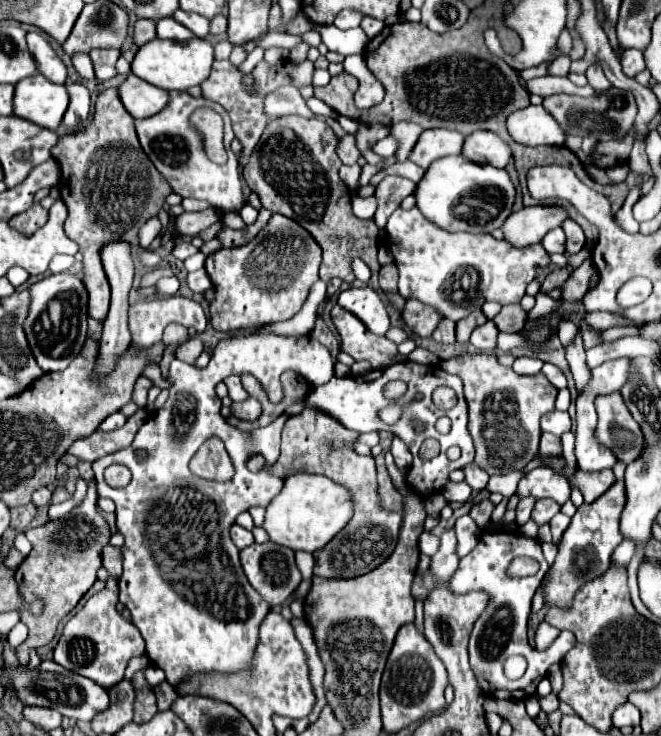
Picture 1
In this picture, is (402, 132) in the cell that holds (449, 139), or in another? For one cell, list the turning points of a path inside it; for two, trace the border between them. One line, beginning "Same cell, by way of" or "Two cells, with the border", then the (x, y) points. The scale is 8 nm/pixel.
Two cells, with the border (408, 159), (423, 130)

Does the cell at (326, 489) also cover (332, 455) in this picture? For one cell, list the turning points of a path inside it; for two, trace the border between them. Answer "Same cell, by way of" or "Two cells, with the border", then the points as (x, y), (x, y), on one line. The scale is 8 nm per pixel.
Two cells, with the border (284, 479), (296, 473), (316, 474), (327, 476), (327, 478), (348, 487), (352, 491), (354, 500), (353, 517), (349, 520), (347, 526), (327, 544)

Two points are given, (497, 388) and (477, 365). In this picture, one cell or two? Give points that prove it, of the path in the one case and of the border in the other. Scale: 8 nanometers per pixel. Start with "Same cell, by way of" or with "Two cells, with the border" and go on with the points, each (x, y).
Same cell, by way of (486, 377)

